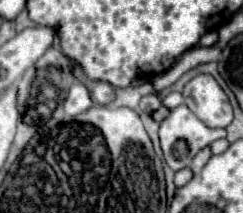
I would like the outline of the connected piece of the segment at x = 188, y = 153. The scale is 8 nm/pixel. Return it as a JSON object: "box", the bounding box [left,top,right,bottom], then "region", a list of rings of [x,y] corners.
{"box":[160,104,226,170],"region":[[[186,104],[174,108],[170,116],[160,124],[162,152],[172,170],[190,166],[192,158],[218,138],[226,138],[226,130],[208,128],[188,110]]]}

